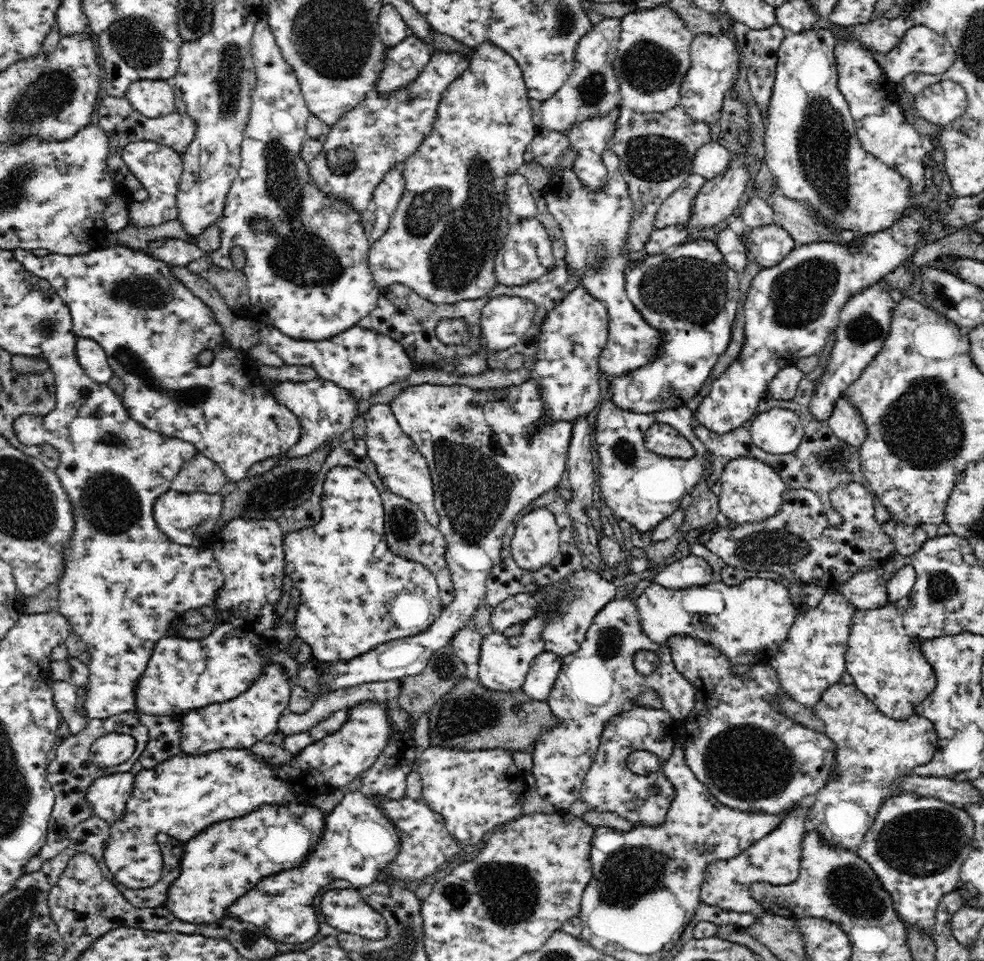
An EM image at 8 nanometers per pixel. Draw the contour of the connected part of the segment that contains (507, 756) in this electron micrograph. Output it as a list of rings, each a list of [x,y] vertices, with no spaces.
[[[430,746],[417,757],[414,768],[419,772],[423,784],[421,798],[424,804],[444,817],[445,828],[464,846],[481,844],[486,832],[522,816],[524,795],[530,788],[526,781],[528,773],[514,764],[511,750],[500,747],[464,749],[464,747]]]

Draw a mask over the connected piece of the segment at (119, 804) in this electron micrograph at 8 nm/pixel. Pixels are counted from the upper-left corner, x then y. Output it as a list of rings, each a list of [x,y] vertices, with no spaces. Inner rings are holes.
[[[129,771],[100,777],[88,790],[87,797],[94,805],[91,816],[98,815],[109,825],[114,824],[124,811],[134,786],[135,776]]]

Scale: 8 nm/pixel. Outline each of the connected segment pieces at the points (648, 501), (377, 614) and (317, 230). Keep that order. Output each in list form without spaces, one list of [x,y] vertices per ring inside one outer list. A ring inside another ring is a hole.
[[[614,399],[601,404],[597,414],[593,438],[598,444],[600,456],[600,492],[608,503],[616,519],[632,524],[637,532],[654,530],[665,518],[668,518],[681,505],[688,492],[700,482],[706,470],[704,460],[707,448],[694,433],[691,420],[693,411],[686,406],[674,407],[660,412],[640,414],[624,410],[616,405]],[[656,422],[673,424],[694,447],[692,458],[672,458],[648,450],[644,442],[645,430]]]
[[[335,466],[326,474],[324,482],[323,496],[320,502],[320,520],[312,526],[302,528],[302,530],[292,530],[284,534],[284,572],[292,578],[293,586],[300,591],[301,602],[300,606],[298,606],[295,622],[296,636],[304,640],[304,643],[307,643],[312,648],[312,656],[317,661],[334,664],[338,661],[346,662],[360,657],[362,654],[368,653],[376,646],[386,642],[419,635],[421,632],[428,630],[428,627],[436,621],[438,614],[444,607],[441,604],[441,589],[435,575],[423,564],[406,560],[389,551],[384,534],[385,514],[382,497],[378,492],[378,488],[374,486],[372,478],[366,476],[357,468]]]
[[[263,16],[255,24],[251,38],[251,55],[253,56],[257,81],[252,95],[251,117],[248,120],[248,126],[244,132],[243,145],[241,146],[240,151],[241,166],[237,171],[237,178],[232,181],[230,190],[227,194],[223,215],[217,223],[220,230],[222,245],[217,250],[209,253],[209,256],[211,256],[214,265],[218,265],[220,268],[226,270],[234,270],[234,262],[230,257],[230,250],[235,246],[242,247],[246,262],[241,271],[247,278],[249,299],[253,306],[253,313],[264,318],[263,322],[265,322],[265,324],[276,326],[282,334],[290,336],[290,338],[316,341],[332,338],[332,336],[340,334],[340,332],[348,330],[348,328],[352,328],[352,326],[356,325],[357,322],[361,318],[364,318],[364,316],[377,304],[380,288],[378,288],[376,281],[374,281],[372,273],[370,272],[368,255],[371,246],[369,238],[362,223],[360,223],[360,212],[355,210],[354,206],[352,206],[351,203],[348,203],[346,199],[339,198],[338,195],[334,195],[334,193],[324,191],[322,187],[312,179],[311,166],[309,166],[308,162],[306,162],[301,155],[303,144],[308,139],[307,122],[308,118],[311,116],[311,112],[308,111],[306,100],[301,93],[301,86],[295,75],[295,70],[289,62],[284,60],[280,47],[276,44],[275,35],[272,34],[270,26],[268,26],[266,16]],[[258,216],[263,216],[263,218],[269,220],[269,222],[273,224],[275,230],[269,230],[267,233],[258,233],[255,232],[255,230],[250,229],[248,223],[250,218]]]

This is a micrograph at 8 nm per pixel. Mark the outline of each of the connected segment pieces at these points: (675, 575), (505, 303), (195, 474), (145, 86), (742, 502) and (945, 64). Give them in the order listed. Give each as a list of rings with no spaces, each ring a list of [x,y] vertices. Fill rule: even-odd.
[[[688,555],[679,561],[664,565],[652,582],[672,590],[702,587],[712,583],[714,574],[711,564],[700,556]]]
[[[498,296],[481,310],[483,350],[506,350],[518,343],[534,320],[536,306],[528,299]]]
[[[199,453],[182,466],[171,482],[171,488],[181,493],[219,494],[224,484],[226,480],[220,467]]]
[[[140,79],[132,82],[124,96],[147,118],[173,113],[175,94],[171,81]]]
[[[741,455],[725,464],[721,475],[719,507],[732,525],[766,519],[776,514],[781,504],[781,495],[787,490],[785,480],[762,459]]]
[[[916,25],[914,28],[908,30],[906,36],[902,38],[900,46],[884,55],[886,57],[884,73],[895,83],[900,83],[905,76],[912,73],[942,74],[952,66],[956,58],[955,50],[948,42],[948,39],[924,25]]]

